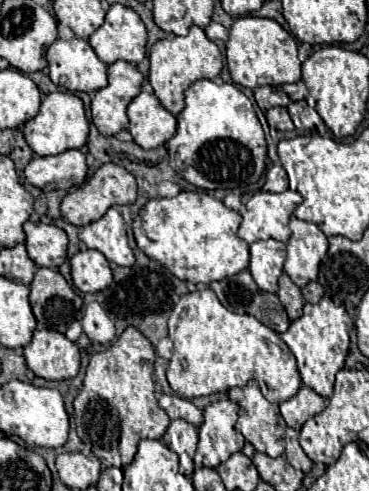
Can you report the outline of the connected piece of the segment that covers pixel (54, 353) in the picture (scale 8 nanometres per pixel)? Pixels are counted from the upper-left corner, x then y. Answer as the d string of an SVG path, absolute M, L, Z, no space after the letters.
M36 330L32 342L24 348L24 358L28 368L44 378L44 380L66 380L66 378L74 378L80 370L80 350L74 342L70 342L64 334L56 332L56 330Z

